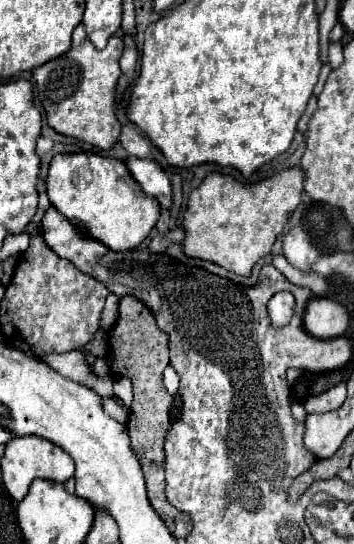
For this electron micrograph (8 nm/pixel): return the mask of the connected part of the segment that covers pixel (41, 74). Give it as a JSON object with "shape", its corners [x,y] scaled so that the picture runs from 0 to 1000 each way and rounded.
{"shape":[[[223,44],[206,59],[206,77],[189,99],[93,129],[110,165],[110,188],[133,206],[138,232],[184,250],[223,254],[274,272],[308,276],[342,243],[325,213],[325,158],[342,140],[336,107],[347,99],[347,66],[319,63],[291,92],[274,92],[246,70],[240,48]]]}

